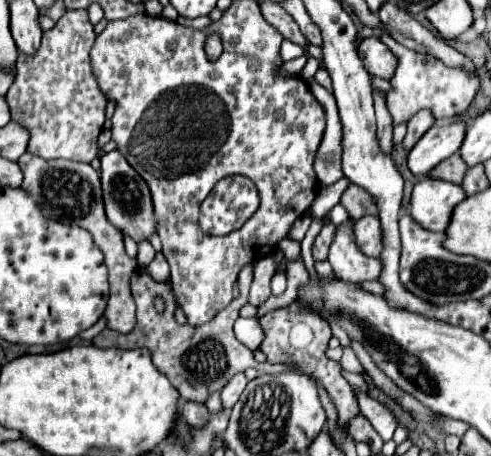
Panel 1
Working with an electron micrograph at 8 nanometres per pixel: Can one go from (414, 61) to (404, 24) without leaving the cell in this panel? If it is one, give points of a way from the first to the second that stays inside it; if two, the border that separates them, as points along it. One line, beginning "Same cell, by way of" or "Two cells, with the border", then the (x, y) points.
Two cells, with the border (385, 33), (389, 34), (399, 44), (405, 46), (405, 48), (410, 48), (415, 50), (415, 52), (430, 54), (442, 60), (447, 66), (473, 68)

